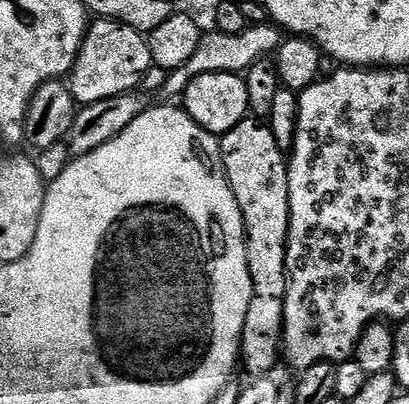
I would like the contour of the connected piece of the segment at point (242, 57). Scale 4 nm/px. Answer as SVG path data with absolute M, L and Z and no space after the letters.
M273 23L250 25L240 35L224 35L217 31L203 33L200 39L200 47L196 47L196 52L192 54L192 59L188 59L188 63L184 67L176 67L167 72L166 82L160 91L161 100L170 103L181 98L188 87L191 77L199 77L205 73L245 74L246 70L251 69L258 61L267 60L271 55L277 54L279 45L283 41L283 30Z

